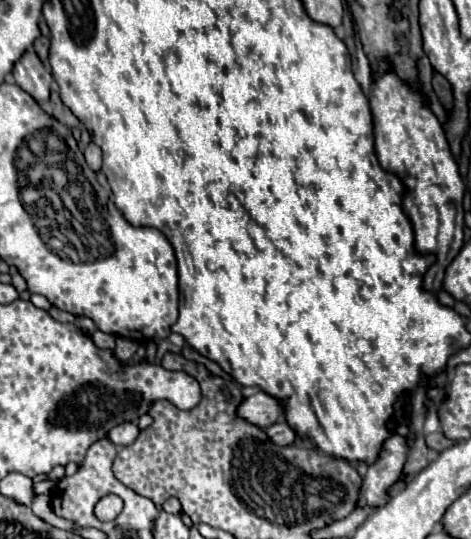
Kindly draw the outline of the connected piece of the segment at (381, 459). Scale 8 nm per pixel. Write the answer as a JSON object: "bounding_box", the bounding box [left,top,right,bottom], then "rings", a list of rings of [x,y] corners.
{"bounding_box":[360,436,408,506],"rings":[[[388,436],[382,442],[378,458],[368,464],[362,492],[360,492],[360,506],[370,504],[370,506],[382,506],[388,500],[388,486],[398,480],[402,474],[406,456],[408,456],[408,436]]]}

